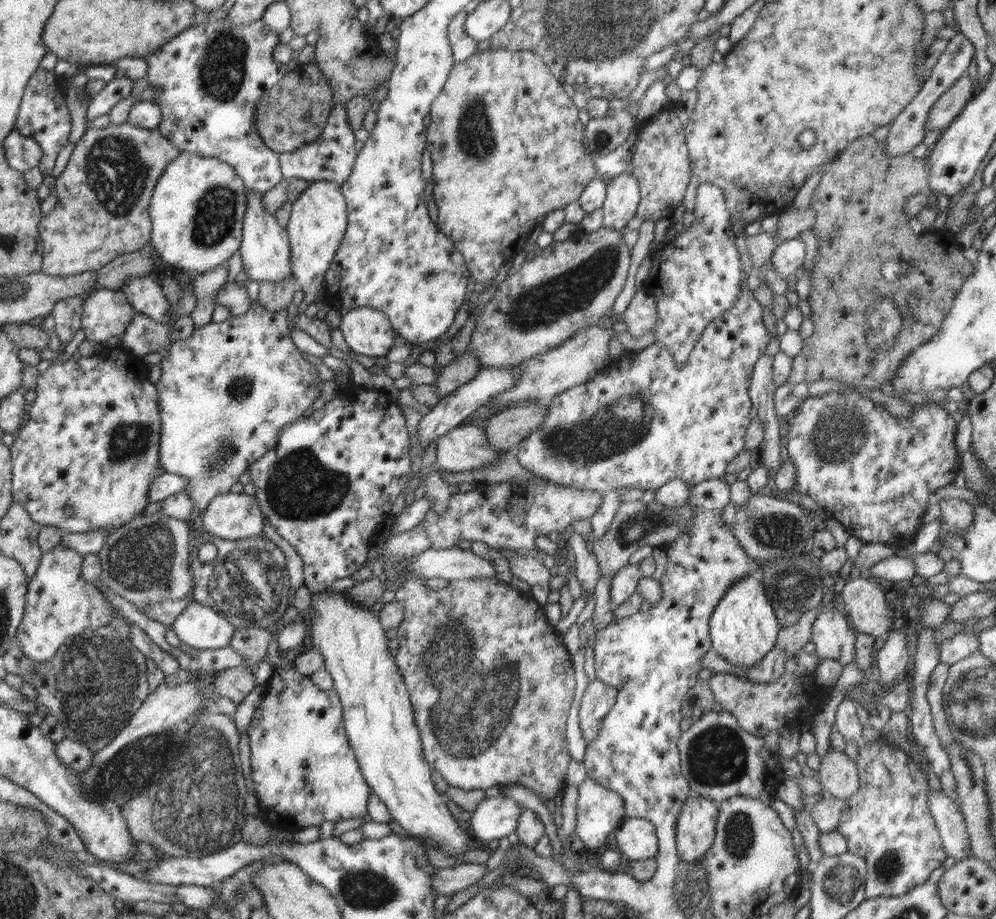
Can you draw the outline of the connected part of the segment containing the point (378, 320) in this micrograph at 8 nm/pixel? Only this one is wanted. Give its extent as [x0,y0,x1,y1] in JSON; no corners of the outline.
[339,306,396,357]

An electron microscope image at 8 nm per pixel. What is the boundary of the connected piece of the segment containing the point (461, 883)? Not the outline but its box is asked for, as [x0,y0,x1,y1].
[432,864,489,896]

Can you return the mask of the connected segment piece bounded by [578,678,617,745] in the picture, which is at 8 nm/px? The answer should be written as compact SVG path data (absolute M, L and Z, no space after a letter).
M597 678L588 683L580 702L578 713L581 735L590 744L600 732L600 727L616 700L616 690L608 688Z

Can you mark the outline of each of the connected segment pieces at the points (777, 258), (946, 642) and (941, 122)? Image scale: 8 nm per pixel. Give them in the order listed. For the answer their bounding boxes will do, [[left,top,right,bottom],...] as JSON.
[[771,237,806,279],[939,630,979,666],[925,88,974,134]]

